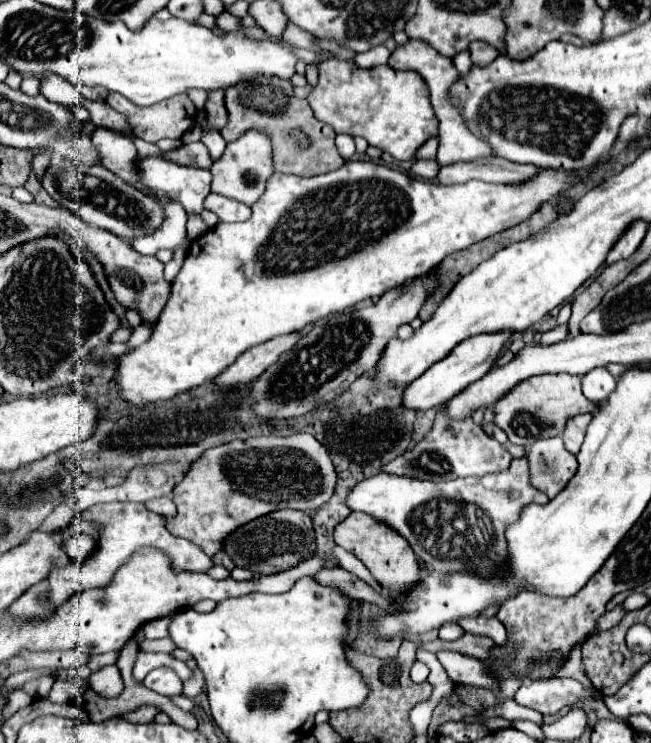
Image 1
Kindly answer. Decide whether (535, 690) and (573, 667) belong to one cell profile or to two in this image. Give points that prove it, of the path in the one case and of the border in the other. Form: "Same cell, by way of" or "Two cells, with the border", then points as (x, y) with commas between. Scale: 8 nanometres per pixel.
Two cells, with the border (554, 676), (558, 678), (567, 676), (576, 679), (586, 689), (592, 691)

